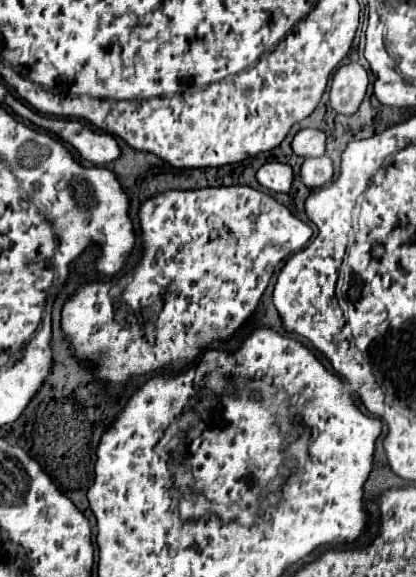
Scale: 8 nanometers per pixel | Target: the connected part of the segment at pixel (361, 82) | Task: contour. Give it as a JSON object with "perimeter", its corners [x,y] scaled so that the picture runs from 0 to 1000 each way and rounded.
{"perimeter":[[[865,109],[822,113],[803,133],[793,151],[793,179],[813,196],[846,199],[865,185],[875,161],[885,151],[885,127]]]}

